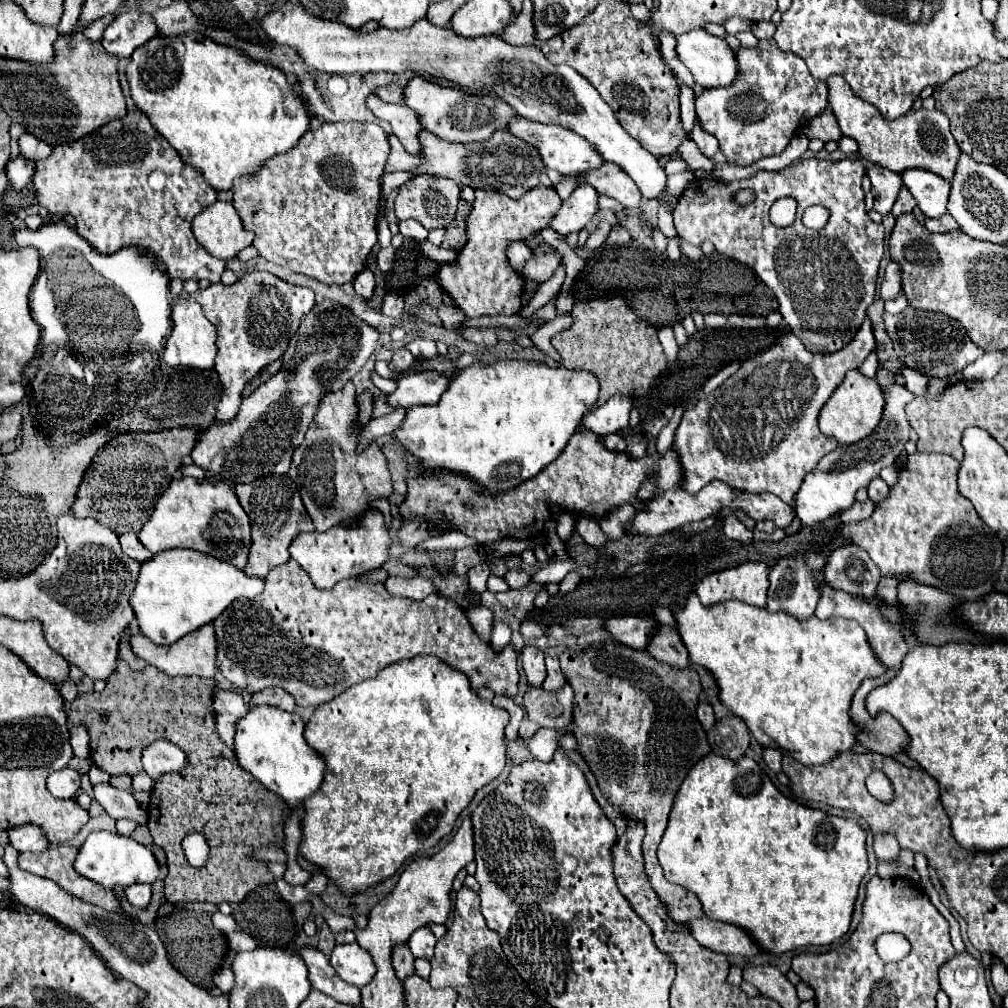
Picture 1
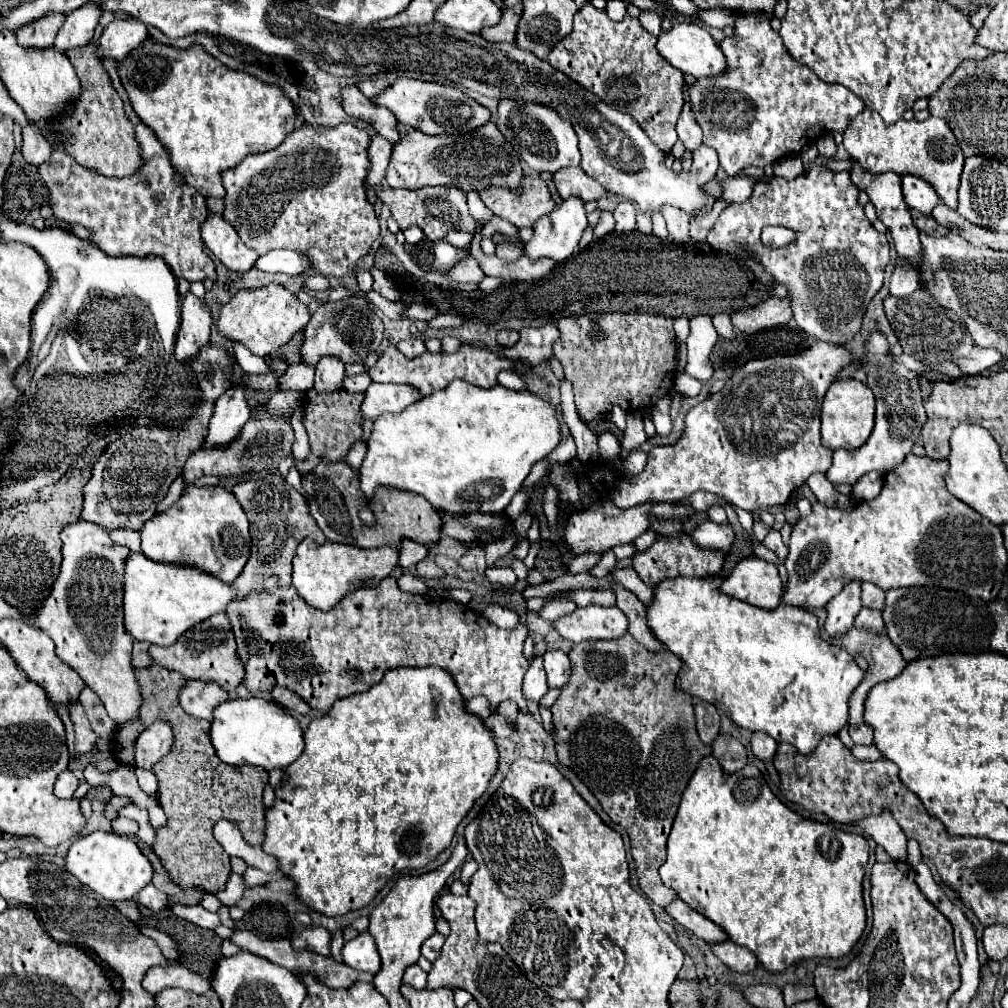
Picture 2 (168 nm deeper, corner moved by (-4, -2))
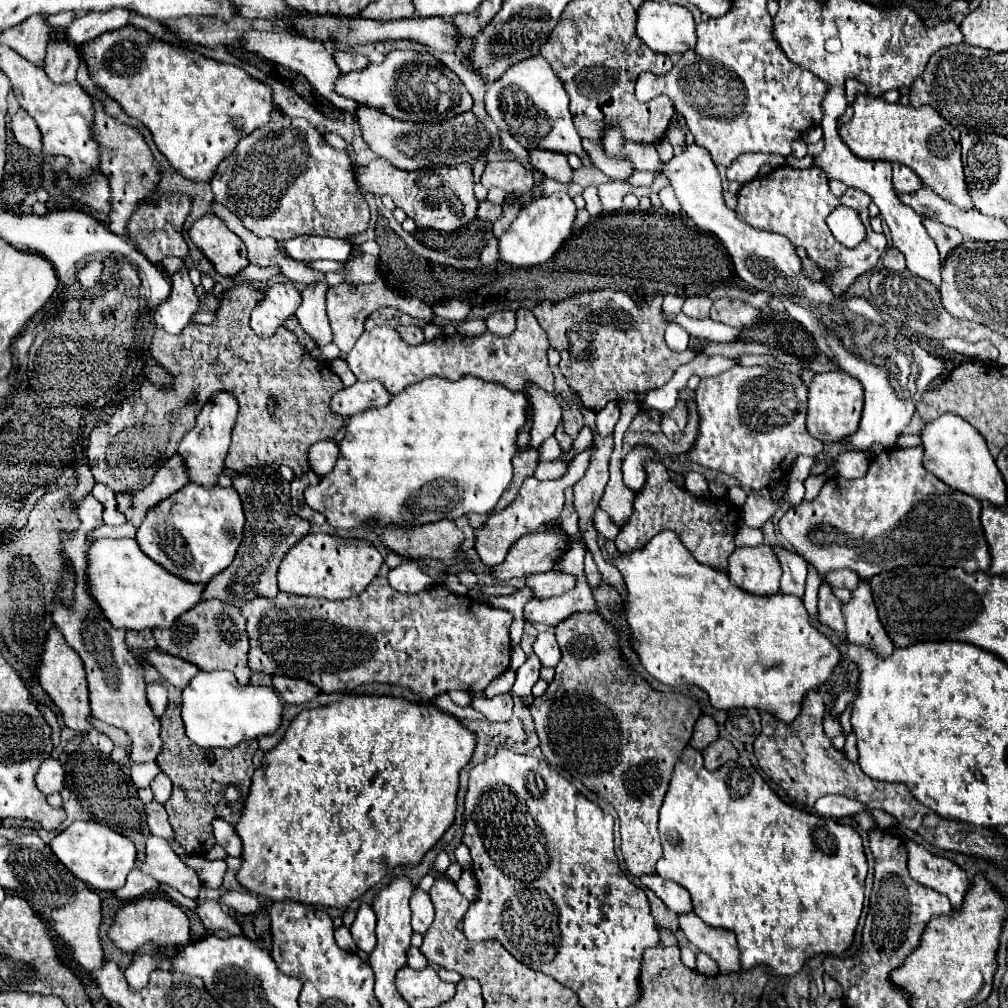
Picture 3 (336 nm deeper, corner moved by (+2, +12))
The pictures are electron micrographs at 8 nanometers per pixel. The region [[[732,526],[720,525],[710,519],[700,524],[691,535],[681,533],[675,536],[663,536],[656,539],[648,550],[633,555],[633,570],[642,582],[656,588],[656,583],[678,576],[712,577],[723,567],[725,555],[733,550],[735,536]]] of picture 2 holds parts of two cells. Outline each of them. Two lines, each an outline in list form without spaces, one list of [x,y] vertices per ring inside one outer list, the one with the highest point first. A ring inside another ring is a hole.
[[[708,519],[700,524],[690,537],[700,549],[727,555],[733,550],[735,535],[731,525],[720,525]]]
[[[681,533],[675,536],[663,536],[656,539],[655,544],[648,550],[633,555],[633,570],[641,578],[642,582],[656,588],[656,583],[678,576],[686,577],[712,577],[723,567],[725,555],[713,550],[700,549],[697,547],[690,535]]]

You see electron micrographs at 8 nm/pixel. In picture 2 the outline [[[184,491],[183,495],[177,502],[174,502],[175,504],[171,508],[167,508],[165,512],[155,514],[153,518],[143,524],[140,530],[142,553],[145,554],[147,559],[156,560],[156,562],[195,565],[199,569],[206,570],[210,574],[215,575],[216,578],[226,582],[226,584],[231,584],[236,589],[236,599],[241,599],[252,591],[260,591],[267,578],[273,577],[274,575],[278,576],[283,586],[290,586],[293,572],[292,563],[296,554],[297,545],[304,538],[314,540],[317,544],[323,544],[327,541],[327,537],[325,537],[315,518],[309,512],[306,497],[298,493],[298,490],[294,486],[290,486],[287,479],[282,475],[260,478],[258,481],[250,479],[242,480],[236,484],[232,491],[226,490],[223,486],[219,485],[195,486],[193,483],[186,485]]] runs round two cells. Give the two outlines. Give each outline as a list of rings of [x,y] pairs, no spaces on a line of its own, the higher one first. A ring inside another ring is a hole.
[[[282,475],[260,478],[258,481],[242,480],[232,491],[250,522],[252,539],[249,559],[231,584],[236,589],[236,599],[241,599],[252,591],[260,591],[267,578],[274,575],[278,576],[283,586],[290,586],[297,545],[304,538],[314,540],[317,544],[327,541],[309,512],[306,497],[298,493],[294,486],[290,486]]]
[[[186,485],[183,495],[165,512],[159,512],[147,520],[140,530],[141,549],[147,559],[156,562],[195,565],[206,570],[226,584],[232,584],[245,567],[251,548],[250,522],[233,491],[223,486]]]

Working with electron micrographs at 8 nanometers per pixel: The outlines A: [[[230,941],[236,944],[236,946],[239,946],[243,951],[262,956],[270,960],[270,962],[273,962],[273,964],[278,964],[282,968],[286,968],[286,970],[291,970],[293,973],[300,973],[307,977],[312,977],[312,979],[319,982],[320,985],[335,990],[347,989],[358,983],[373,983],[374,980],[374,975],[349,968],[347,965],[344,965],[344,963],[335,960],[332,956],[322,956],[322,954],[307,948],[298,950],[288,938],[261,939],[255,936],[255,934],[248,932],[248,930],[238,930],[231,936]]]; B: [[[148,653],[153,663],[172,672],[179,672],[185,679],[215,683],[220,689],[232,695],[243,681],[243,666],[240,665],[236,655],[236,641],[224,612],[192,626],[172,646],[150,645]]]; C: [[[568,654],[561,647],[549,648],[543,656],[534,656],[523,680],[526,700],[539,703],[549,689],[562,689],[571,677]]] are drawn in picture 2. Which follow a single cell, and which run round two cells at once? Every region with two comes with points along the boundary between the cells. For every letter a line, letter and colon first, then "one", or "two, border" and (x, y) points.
A: one
B: one
C: two, border (542, 656), (546, 682), (550, 688)

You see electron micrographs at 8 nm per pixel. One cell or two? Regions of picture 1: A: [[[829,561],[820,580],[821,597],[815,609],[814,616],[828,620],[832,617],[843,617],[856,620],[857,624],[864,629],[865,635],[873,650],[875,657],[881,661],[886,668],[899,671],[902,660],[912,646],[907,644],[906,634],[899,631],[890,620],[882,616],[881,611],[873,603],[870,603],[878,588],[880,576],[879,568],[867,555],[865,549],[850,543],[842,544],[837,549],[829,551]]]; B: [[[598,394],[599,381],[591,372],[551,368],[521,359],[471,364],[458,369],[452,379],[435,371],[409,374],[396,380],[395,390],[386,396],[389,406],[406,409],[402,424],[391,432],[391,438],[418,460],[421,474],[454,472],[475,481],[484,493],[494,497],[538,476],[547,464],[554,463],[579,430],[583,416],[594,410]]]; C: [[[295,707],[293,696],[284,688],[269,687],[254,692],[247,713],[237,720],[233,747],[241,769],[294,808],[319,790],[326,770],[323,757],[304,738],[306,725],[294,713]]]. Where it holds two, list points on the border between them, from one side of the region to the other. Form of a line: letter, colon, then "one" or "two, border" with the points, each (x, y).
A: two, border (822, 575), (826, 583), (834, 589), (845, 591), (860, 599), (868, 600)
B: two, border (451, 379), (436, 402), (414, 405), (406, 409)
C: two, border (248, 707), (268, 704), (293, 713)

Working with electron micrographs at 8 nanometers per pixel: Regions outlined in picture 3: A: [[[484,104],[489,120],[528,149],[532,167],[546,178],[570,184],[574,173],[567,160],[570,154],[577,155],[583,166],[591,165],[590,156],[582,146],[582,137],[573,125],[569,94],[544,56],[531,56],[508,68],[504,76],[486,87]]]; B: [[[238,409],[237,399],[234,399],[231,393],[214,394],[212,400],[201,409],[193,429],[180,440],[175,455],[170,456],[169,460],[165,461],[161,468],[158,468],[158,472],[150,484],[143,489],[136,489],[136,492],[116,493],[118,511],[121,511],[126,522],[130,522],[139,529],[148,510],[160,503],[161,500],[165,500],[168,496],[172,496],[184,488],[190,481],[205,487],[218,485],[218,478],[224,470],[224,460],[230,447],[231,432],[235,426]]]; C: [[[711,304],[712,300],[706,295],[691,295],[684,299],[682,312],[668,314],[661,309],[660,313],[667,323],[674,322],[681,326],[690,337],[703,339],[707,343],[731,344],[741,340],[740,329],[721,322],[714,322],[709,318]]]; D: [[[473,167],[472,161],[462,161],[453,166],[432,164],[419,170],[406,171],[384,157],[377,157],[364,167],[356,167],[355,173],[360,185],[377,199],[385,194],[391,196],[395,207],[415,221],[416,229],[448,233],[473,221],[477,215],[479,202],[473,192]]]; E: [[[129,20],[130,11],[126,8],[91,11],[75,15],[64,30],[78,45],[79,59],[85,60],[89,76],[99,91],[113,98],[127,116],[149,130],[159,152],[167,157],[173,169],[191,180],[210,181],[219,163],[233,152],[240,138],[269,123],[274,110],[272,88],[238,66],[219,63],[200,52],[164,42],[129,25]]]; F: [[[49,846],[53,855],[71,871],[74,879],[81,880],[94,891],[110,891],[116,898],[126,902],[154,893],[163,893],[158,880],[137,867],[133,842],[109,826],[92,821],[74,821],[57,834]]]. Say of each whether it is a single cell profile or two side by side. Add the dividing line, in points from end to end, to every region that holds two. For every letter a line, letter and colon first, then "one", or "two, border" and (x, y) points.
A: two, border (528, 149), (530, 147), (541, 147), (567, 155)
B: two, border (177, 453), (184, 467), (190, 480)
C: two, border (682, 313), (690, 317), (708, 318)
D: one
E: two, border (128, 25), (105, 31), (94, 39), (78, 45)
F: two, border (136, 867), (126, 876), (122, 886), (114, 892)

